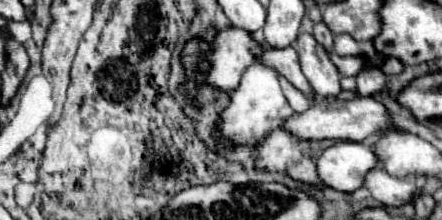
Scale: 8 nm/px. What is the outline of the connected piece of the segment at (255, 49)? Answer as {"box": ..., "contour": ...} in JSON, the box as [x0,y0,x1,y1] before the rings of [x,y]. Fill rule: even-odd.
{"box":[184,28,260,92],"contour":[[[224,28],[218,32],[216,40],[208,46],[204,44],[200,38],[194,38],[186,44],[184,48],[184,64],[186,64],[186,72],[188,72],[188,82],[186,82],[186,90],[188,92],[194,92],[198,88],[200,82],[208,82],[220,90],[226,90],[226,92],[234,92],[240,84],[240,78],[242,78],[242,72],[256,62],[256,56],[260,54],[260,42],[256,42],[250,32],[246,30],[234,30],[234,28]],[[198,56],[206,56],[210,60],[210,72],[206,76],[198,76],[196,74],[196,60]]]}

